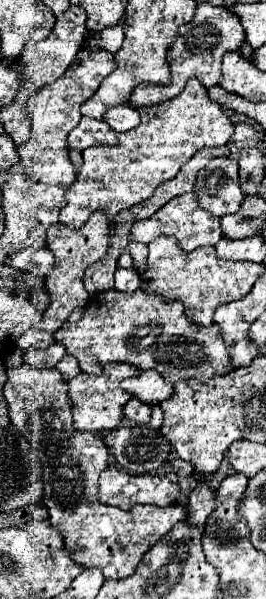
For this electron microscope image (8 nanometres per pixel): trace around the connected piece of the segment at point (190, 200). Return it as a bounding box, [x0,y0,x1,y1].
[130,193,222,253]

